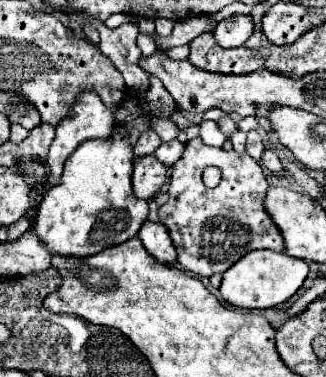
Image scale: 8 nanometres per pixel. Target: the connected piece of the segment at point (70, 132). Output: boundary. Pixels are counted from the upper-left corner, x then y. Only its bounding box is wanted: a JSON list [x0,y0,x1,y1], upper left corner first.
[44,92,116,190]

